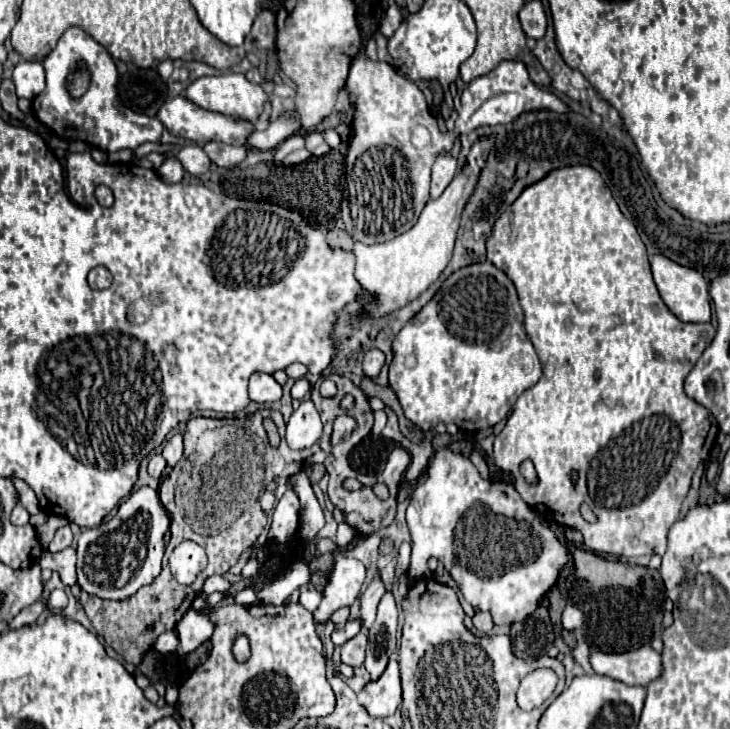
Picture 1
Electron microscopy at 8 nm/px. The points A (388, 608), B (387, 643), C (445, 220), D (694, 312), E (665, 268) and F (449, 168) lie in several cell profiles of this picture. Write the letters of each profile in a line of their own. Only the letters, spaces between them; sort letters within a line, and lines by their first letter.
A B
C
D E
F

